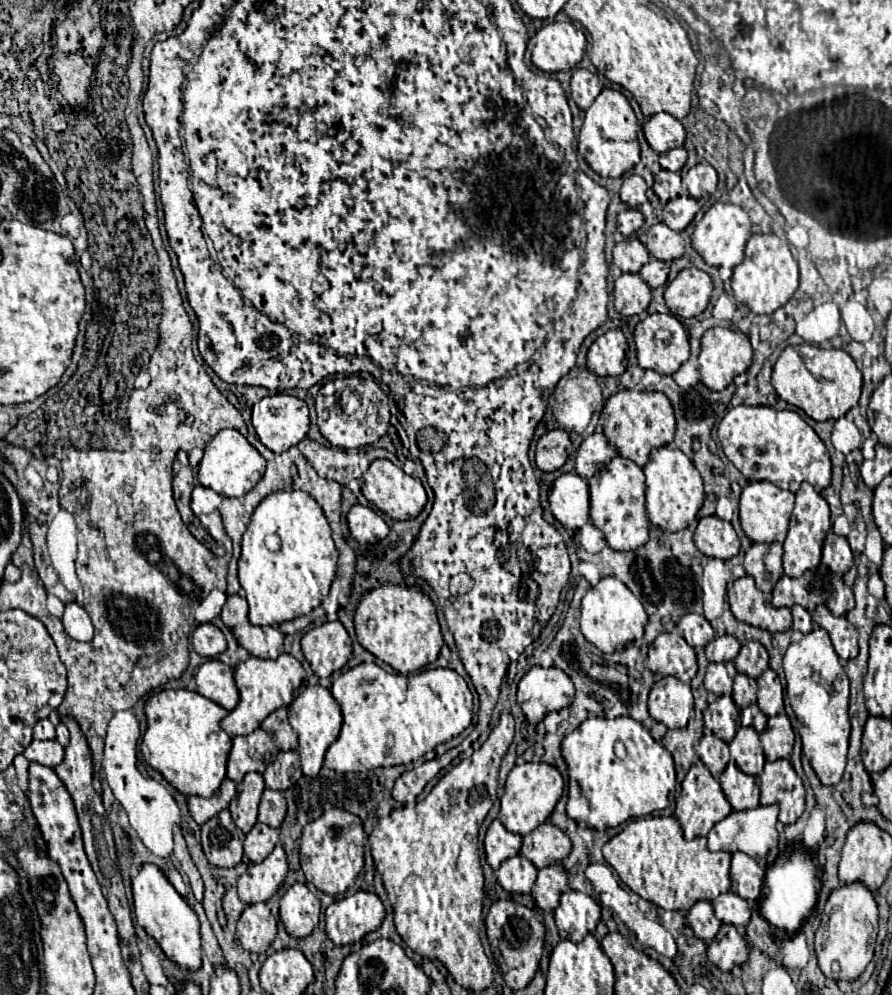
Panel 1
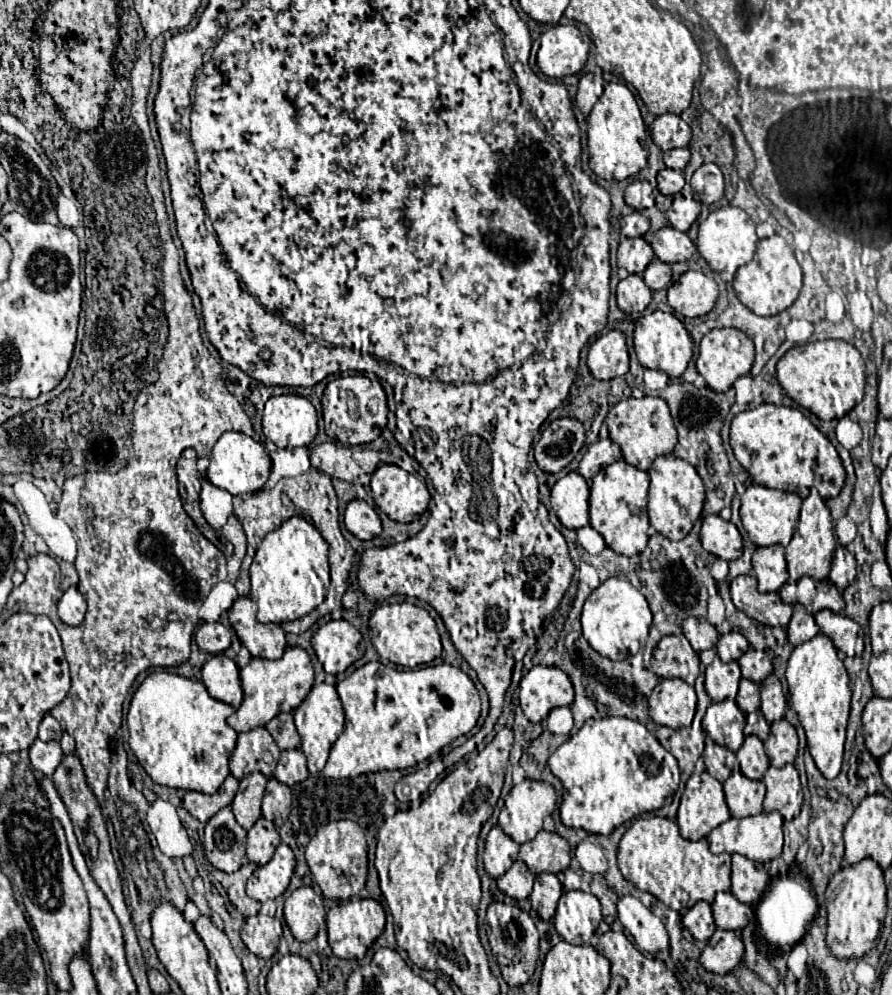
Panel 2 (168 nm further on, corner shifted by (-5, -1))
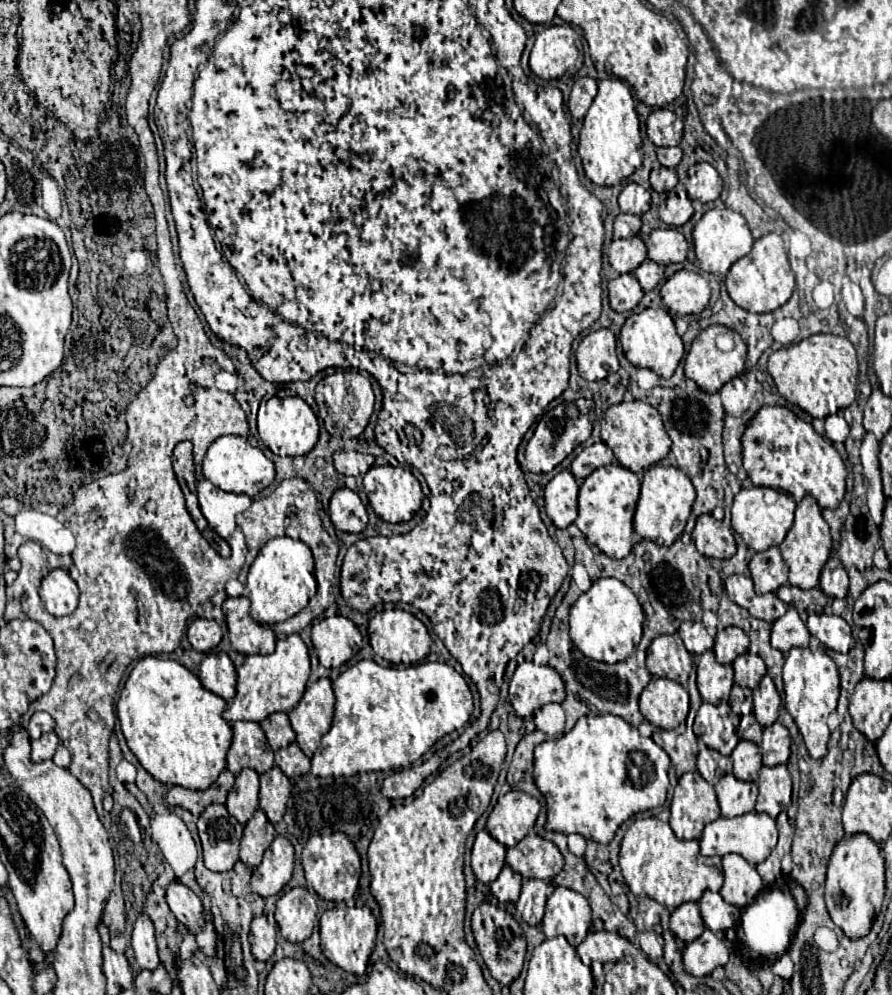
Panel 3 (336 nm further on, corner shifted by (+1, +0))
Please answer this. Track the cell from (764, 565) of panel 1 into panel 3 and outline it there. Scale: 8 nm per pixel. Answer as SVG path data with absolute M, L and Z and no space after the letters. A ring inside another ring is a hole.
M769 547L767 551L755 553L749 561L749 571L757 595L777 591L781 585L787 583L787 567L783 563L779 547Z

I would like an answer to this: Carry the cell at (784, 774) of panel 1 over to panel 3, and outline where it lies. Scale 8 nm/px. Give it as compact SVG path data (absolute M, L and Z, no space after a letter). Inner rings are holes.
M787 765L761 767L757 785L757 811L767 813L775 819L791 803L791 775L787 771Z

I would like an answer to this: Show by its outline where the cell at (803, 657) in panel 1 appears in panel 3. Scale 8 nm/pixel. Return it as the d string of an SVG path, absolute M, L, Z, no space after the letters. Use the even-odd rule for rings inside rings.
M793 647L785 655L783 683L785 683L785 707L805 739L809 755L813 759L825 757L827 743L831 737L827 719L837 709L837 701L839 701L839 671L835 661L827 655L823 647L819 649Z

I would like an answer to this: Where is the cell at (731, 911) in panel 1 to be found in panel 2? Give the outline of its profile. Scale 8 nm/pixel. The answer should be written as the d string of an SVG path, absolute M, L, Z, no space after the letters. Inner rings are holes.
M719 892L711 904L713 918L721 930L741 930L751 922L751 906L739 902L731 892Z

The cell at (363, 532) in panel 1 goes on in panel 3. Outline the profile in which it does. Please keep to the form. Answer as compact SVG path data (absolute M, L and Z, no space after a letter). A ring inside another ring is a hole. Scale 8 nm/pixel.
M337 489L333 493L329 503L329 517L339 531L347 533L361 533L369 521L365 505L351 489Z

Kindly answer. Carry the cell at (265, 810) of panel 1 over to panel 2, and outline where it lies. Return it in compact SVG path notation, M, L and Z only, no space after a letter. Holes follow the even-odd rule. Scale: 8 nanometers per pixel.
M275 776L269 778L263 796L263 816L271 820L277 828L283 826L291 810L291 788L279 782Z

